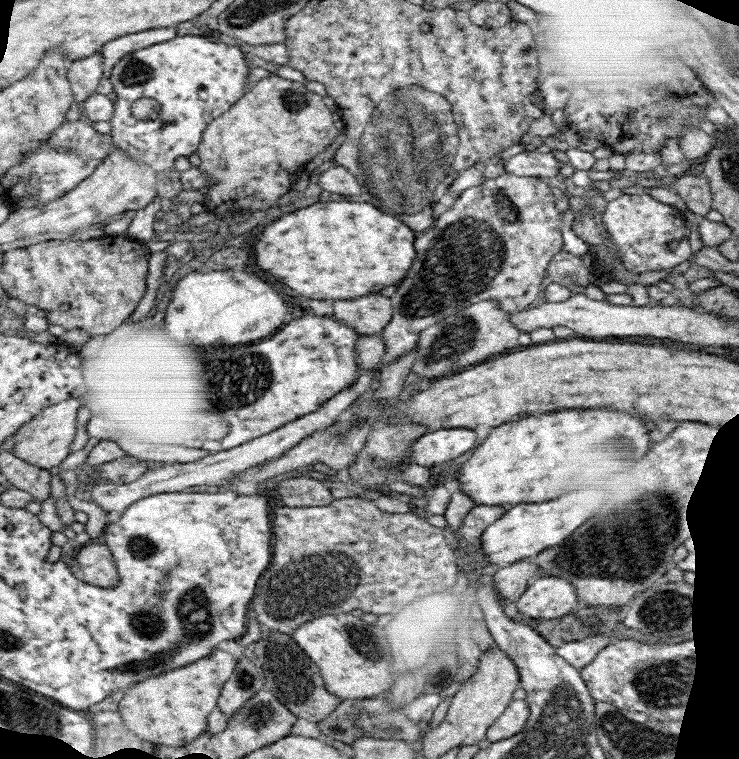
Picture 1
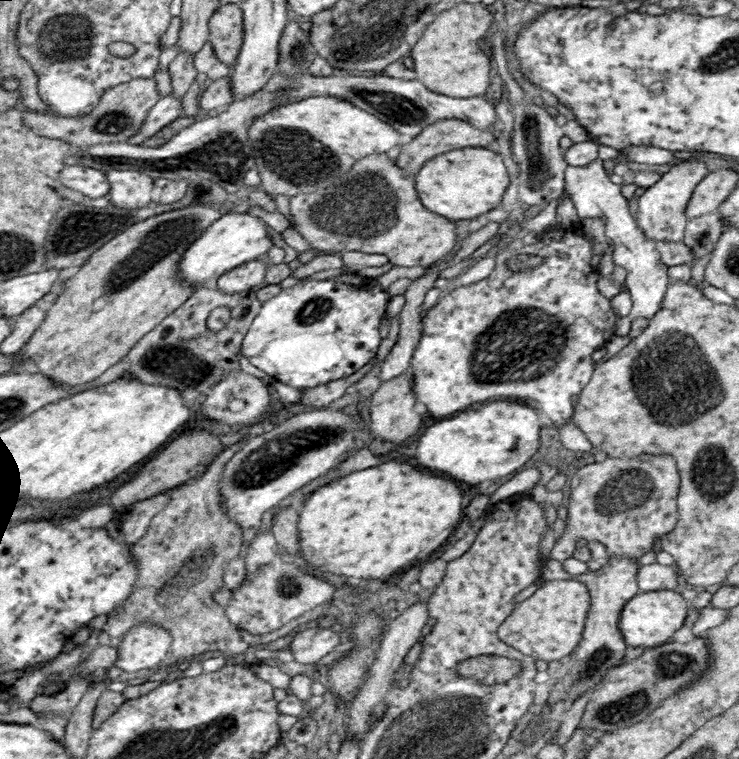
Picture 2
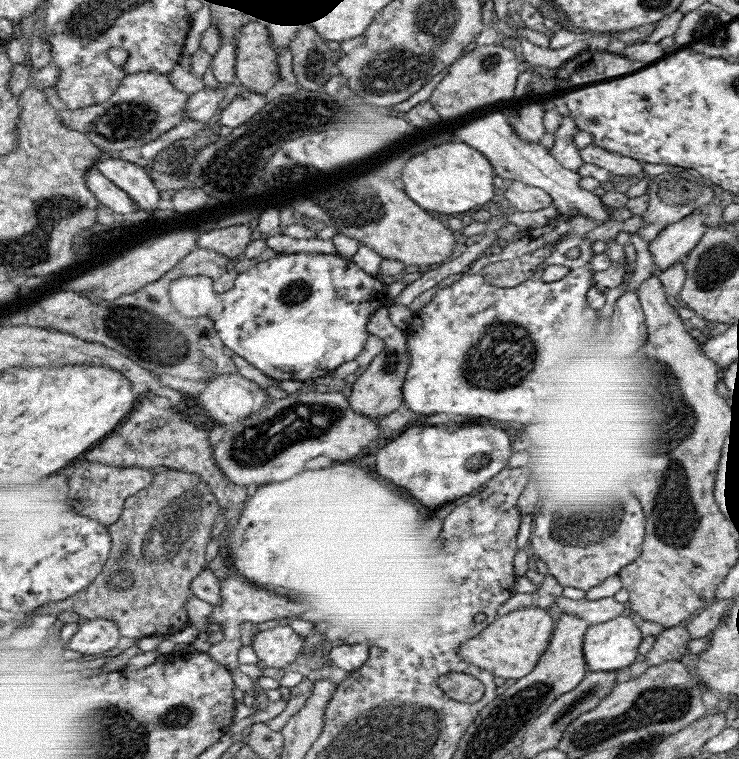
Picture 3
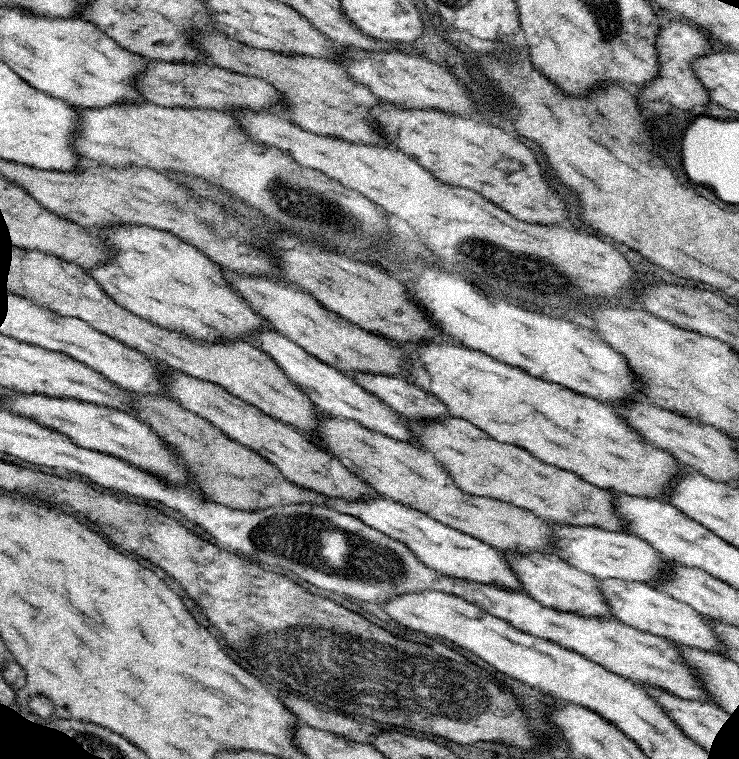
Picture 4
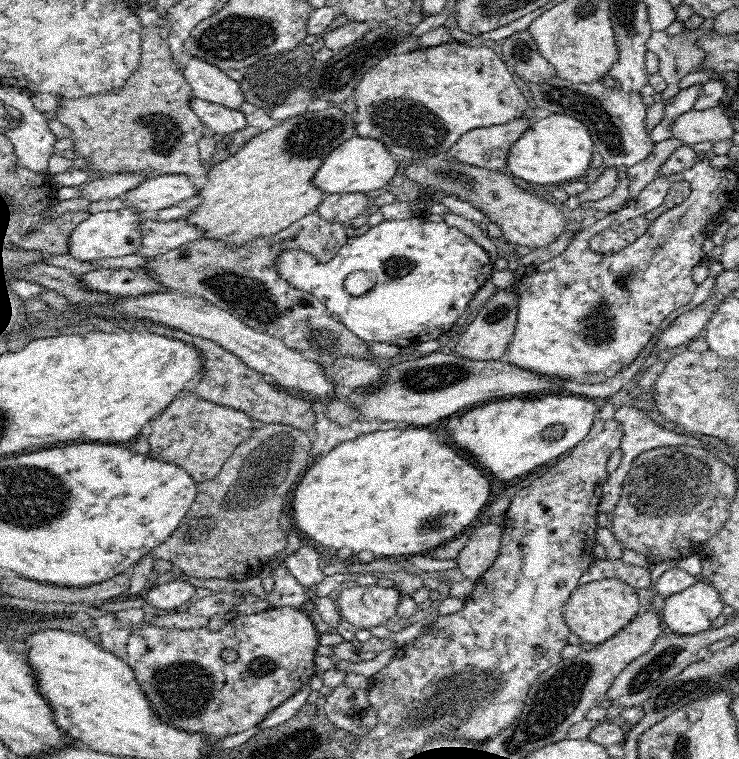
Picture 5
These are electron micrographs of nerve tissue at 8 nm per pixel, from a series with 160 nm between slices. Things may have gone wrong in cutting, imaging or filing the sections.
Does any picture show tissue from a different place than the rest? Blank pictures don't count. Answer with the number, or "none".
4

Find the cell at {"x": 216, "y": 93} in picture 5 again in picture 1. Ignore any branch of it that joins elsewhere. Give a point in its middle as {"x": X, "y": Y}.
{"x": 549, "y": 597}

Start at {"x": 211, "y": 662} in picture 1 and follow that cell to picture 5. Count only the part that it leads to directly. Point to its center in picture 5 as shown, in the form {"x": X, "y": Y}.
{"x": 577, "y": 38}

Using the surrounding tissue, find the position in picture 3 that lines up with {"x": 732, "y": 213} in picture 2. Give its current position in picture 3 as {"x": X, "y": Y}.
{"x": 718, "y": 239}

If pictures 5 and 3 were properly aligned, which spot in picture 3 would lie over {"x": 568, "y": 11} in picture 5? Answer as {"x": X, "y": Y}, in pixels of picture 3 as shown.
{"x": 471, "y": 74}

